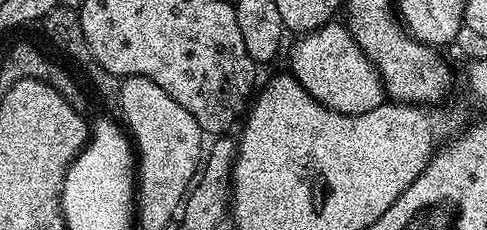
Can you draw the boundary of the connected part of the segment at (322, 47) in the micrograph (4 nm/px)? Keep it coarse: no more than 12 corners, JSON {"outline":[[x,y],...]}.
{"outline":[[347,25],[295,39],[290,67],[339,114],[385,105],[384,79]]}

